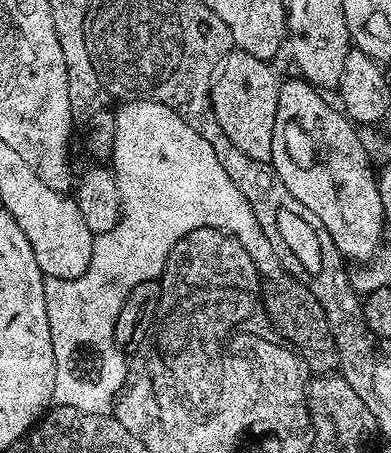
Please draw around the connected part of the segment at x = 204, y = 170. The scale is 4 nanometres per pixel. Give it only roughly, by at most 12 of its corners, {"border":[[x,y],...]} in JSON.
{"border":[[161,103],[115,109],[123,213],[85,275],[46,278],[55,405],[112,412],[121,303],[189,231],[273,243],[211,144]]}

